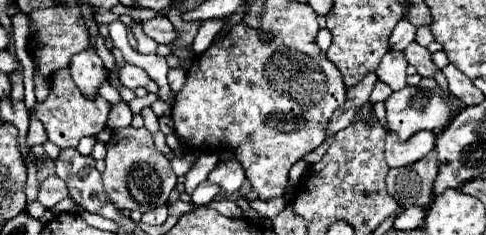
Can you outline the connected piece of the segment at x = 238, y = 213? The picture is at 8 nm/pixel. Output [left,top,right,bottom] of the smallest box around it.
[209,199,243,219]

